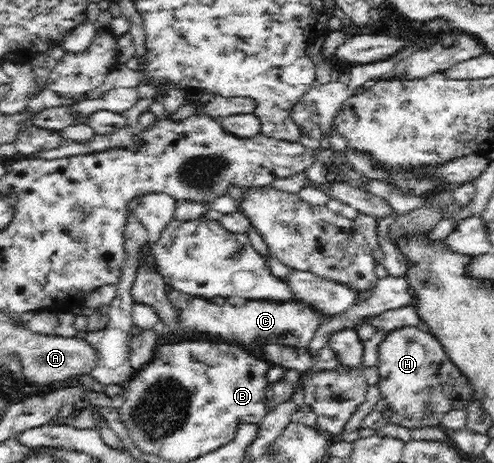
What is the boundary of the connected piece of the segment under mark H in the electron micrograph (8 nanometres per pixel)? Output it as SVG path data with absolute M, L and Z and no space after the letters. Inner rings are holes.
M402 328L390 332L379 346L379 362L376 365L380 374L378 387L382 402L376 406L376 412L366 416L361 428L380 428L387 424L396 424L409 429L440 427L441 419L452 410L466 409L467 405L476 398L471 379L463 373L458 365L450 358L446 345L440 337L428 330Z

